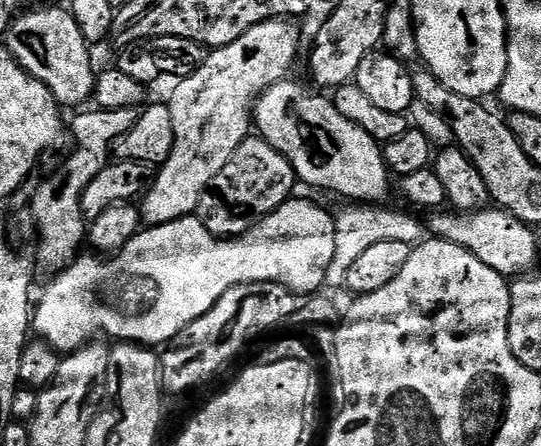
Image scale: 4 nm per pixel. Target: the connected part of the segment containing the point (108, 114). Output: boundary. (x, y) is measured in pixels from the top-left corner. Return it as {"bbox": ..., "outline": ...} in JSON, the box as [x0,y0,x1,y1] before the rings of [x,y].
{"bbox":[30,109,139,277],"outline":[[[134,109],[128,111],[93,110],[83,110],[78,113],[83,113],[83,115],[76,116],[71,123],[69,120],[68,135],[70,131],[71,137],[74,138],[74,152],[63,161],[58,175],[44,180],[39,185],[38,192],[30,199],[30,211],[34,214],[35,225],[38,226],[36,267],[37,270],[39,267],[46,277],[60,274],[83,250],[88,239],[88,220],[83,217],[80,209],[84,189],[88,189],[92,177],[96,177],[96,173],[100,173],[100,169],[104,169],[106,164],[111,162],[114,143],[124,133],[128,133],[132,125],[136,125],[139,117],[139,112]]]}

